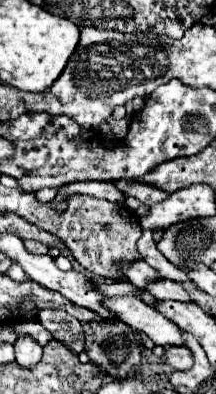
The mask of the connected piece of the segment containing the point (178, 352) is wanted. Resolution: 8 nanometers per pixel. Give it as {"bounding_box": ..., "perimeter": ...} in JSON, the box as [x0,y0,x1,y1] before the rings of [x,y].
{"bounding_box":[165,347,193,371],"perimeter":[[[171,347],[169,351],[165,351],[165,363],[171,365],[173,369],[187,371],[193,365],[191,349],[189,347]]]}

